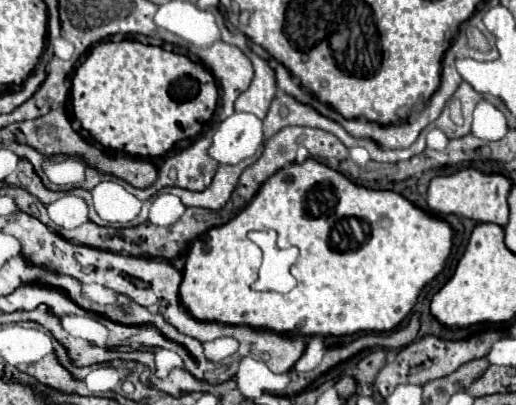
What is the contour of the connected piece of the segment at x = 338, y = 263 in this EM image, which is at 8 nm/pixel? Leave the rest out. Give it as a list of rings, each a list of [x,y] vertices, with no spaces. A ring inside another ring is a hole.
[[[308,158],[302,164],[280,168],[262,184],[258,196],[254,196],[238,216],[224,226],[214,226],[208,234],[202,234],[192,242],[182,274],[180,300],[196,320],[244,324],[290,336],[342,336],[368,330],[390,332],[410,314],[420,290],[444,268],[452,250],[452,236],[454,232],[446,220],[424,212],[402,194],[360,186],[342,172]],[[268,228],[278,232],[278,246],[298,246],[300,250],[300,256],[292,266],[292,276],[298,284],[288,294],[254,292],[250,288],[250,240],[246,234],[250,230]]]

